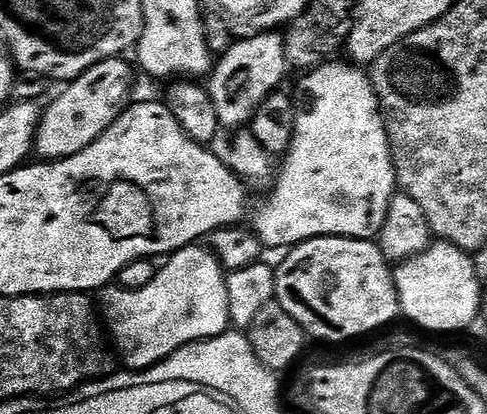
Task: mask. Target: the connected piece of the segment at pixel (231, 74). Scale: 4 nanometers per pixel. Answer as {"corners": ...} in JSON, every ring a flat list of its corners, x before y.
{"corners":[[280,33,256,34,250,38,238,38,226,46,221,59,216,59,208,75,207,91,214,102,222,127,245,128,257,115,259,104,278,89,285,78,285,39]]}

